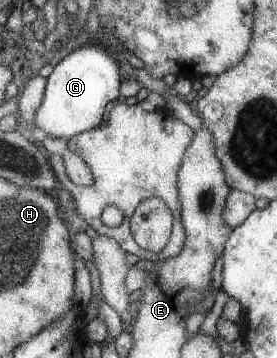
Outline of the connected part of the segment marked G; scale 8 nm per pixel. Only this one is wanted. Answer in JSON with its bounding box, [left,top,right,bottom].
[32,43,121,139]

